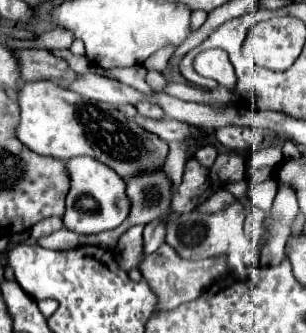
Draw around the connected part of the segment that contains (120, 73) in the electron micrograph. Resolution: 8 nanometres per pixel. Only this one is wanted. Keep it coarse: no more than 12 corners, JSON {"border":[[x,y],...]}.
{"border":[[143,66],[107,70],[110,78],[135,86],[139,92],[157,94],[145,84]]}

